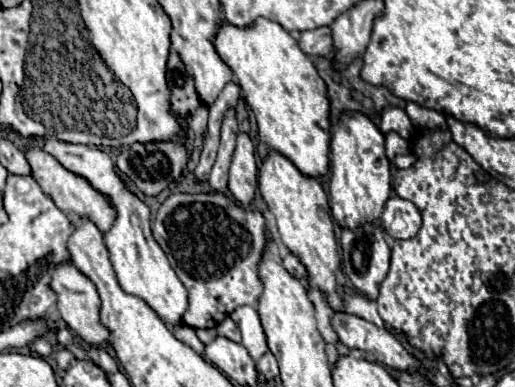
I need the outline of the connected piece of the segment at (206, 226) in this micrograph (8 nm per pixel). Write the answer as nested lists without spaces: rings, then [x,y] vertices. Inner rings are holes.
[[[172,193],[158,209],[156,219],[152,223],[152,235],[156,243],[166,253],[174,271],[178,271],[180,281],[188,289],[188,313],[184,323],[188,327],[216,327],[224,321],[236,307],[240,305],[256,305],[262,295],[262,281],[258,275],[258,265],[262,261],[262,253],[266,247],[266,219],[260,211],[250,211],[234,201],[230,201],[224,193]]]

